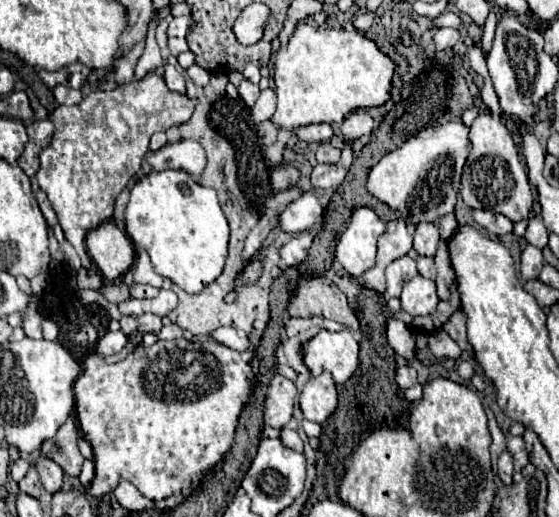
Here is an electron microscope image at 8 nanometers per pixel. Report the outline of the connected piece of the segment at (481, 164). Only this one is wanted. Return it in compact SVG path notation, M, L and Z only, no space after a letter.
M480 113L474 119L470 127L470 153L462 171L460 195L468 207L500 213L512 223L518 223L528 217L534 203L532 187L522 167L518 147L500 117Z

